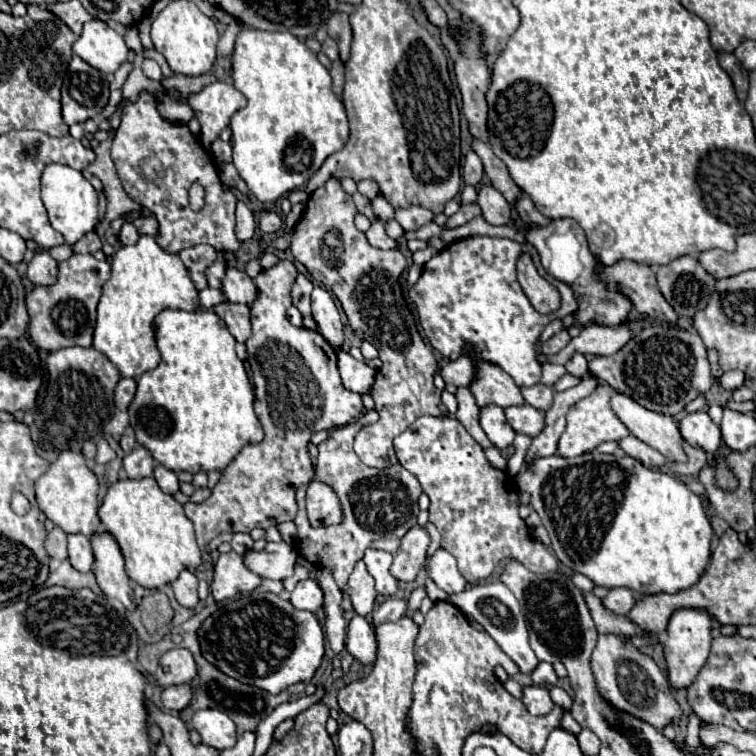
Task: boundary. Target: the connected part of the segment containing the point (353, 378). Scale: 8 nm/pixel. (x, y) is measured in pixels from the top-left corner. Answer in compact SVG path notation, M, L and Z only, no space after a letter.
M339 351L337 367L339 367L339 375L341 375L345 389L355 391L355 393L369 393L375 371L365 361L353 359L347 351Z

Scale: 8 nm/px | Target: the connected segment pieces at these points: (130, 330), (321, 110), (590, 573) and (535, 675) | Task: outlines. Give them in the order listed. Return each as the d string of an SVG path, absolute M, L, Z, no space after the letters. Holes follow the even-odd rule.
M143 235L135 245L121 247L111 259L111 277L103 285L103 295L97 305L93 347L105 353L121 377L135 379L155 369L161 361L151 329L155 315L163 309L195 311L197 307L197 289L179 255L163 251L153 237Z
M241 29L231 55L233 85L245 95L247 105L231 117L233 165L245 181L251 195L259 201L275 201L283 193L299 189L319 171L323 161L339 151L349 137L349 123L343 103L331 91L331 75L319 63L317 55L295 35L287 31Z
M597 451L573 459L553 455L537 461L537 465L529 465L529 469L517 473L515 479L521 491L531 493L531 505L547 529L559 561L573 571L583 573L595 585L603 585L607 589L629 587L643 595L677 593L695 585L709 561L713 529L701 499L673 475L647 469L641 465L641 461L629 455L619 457L603 455ZM687 521L691 521L691 549L689 537L685 537L689 535Z
M541 661L541 663L535 667L535 671L531 673L531 679L533 679L535 685L543 685L543 687L547 687L547 685L555 685L557 675L555 675L555 671L553 671L553 665Z

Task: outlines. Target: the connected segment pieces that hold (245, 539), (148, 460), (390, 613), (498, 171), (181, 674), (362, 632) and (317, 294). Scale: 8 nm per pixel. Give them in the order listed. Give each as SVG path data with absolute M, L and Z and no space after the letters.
M235 533L233 541L231 541L231 547L233 547L235 553L245 553L253 547L253 539L247 533Z
M145 447L133 449L133 453L125 455L125 459L123 459L123 469L127 471L129 479L149 477L149 475L153 475L153 467L155 467L155 459L151 457L151 453Z
M385 599L377 611L373 611L373 625L381 625L385 621L397 621L405 615L407 611L407 601L405 599Z
M473 139L471 149L473 149L473 151L479 155L479 159L483 161L483 167L485 167L487 177L491 179L491 185L493 185L499 193L503 193L503 197L505 197L509 203L513 203L513 201L521 195L521 189L519 189L519 187L513 183L513 179L509 177L509 171L505 169L505 163L503 163L499 157L495 157L495 153L489 149L489 145L483 143L481 139Z
M171 649L159 659L157 667L157 683L161 689L167 689L171 685L183 685L191 683L197 669L193 665L193 657L187 649Z
M355 615L347 625L347 639L345 649L359 659L363 665L371 665L377 657L377 641L375 641L375 629L373 625L361 617Z
M315 285L311 293L311 307L313 307L313 319L319 325L319 333L335 349L339 349L343 343L343 325L339 319L339 311L333 303L333 297L323 285Z

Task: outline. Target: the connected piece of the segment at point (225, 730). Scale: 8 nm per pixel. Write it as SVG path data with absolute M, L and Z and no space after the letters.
M201 709L195 711L191 723L201 735L203 745L223 751L237 743L237 727L227 713L221 713L217 709Z

